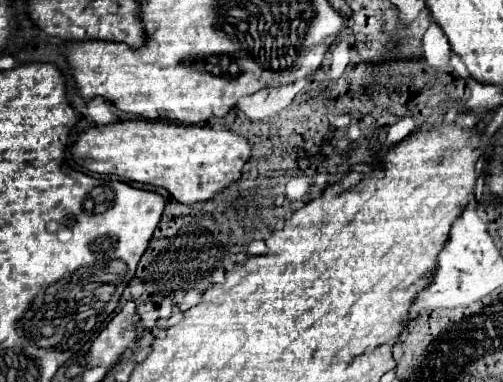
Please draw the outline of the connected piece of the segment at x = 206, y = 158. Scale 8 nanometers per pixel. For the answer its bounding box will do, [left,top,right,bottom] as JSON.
[72,120,250,204]

